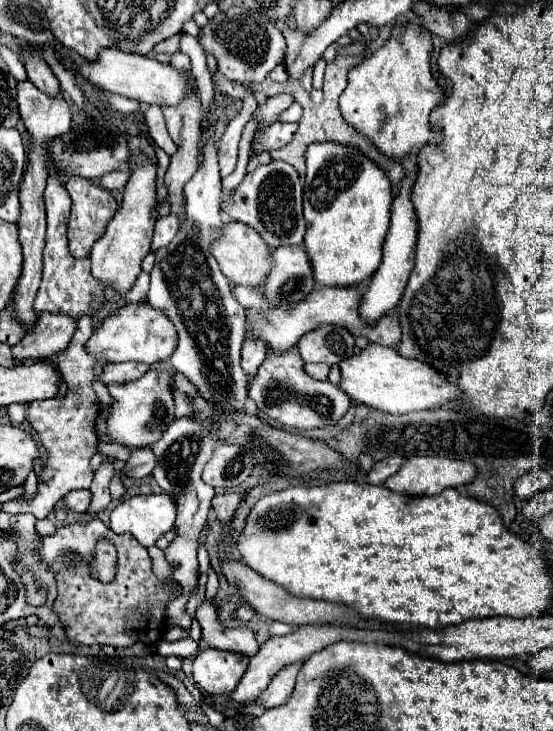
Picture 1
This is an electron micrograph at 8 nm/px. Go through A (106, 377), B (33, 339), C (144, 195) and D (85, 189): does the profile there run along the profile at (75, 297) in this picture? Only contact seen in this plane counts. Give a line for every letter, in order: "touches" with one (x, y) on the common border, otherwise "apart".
A: apart
B: touches (58, 313)
C: touches (92, 274)
D: touches (68, 223)

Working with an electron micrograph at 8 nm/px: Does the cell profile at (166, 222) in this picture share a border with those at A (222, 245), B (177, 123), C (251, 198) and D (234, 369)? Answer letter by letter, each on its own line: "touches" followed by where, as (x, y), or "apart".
A: apart
B: touches (175, 216)
C: apart
D: touches (172, 239)

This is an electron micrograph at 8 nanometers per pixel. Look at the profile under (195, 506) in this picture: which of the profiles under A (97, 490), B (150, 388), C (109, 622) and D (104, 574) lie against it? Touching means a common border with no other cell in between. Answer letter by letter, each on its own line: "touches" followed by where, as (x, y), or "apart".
A: apart
B: touches (162, 433)
C: touches (179, 584)
D: apart

